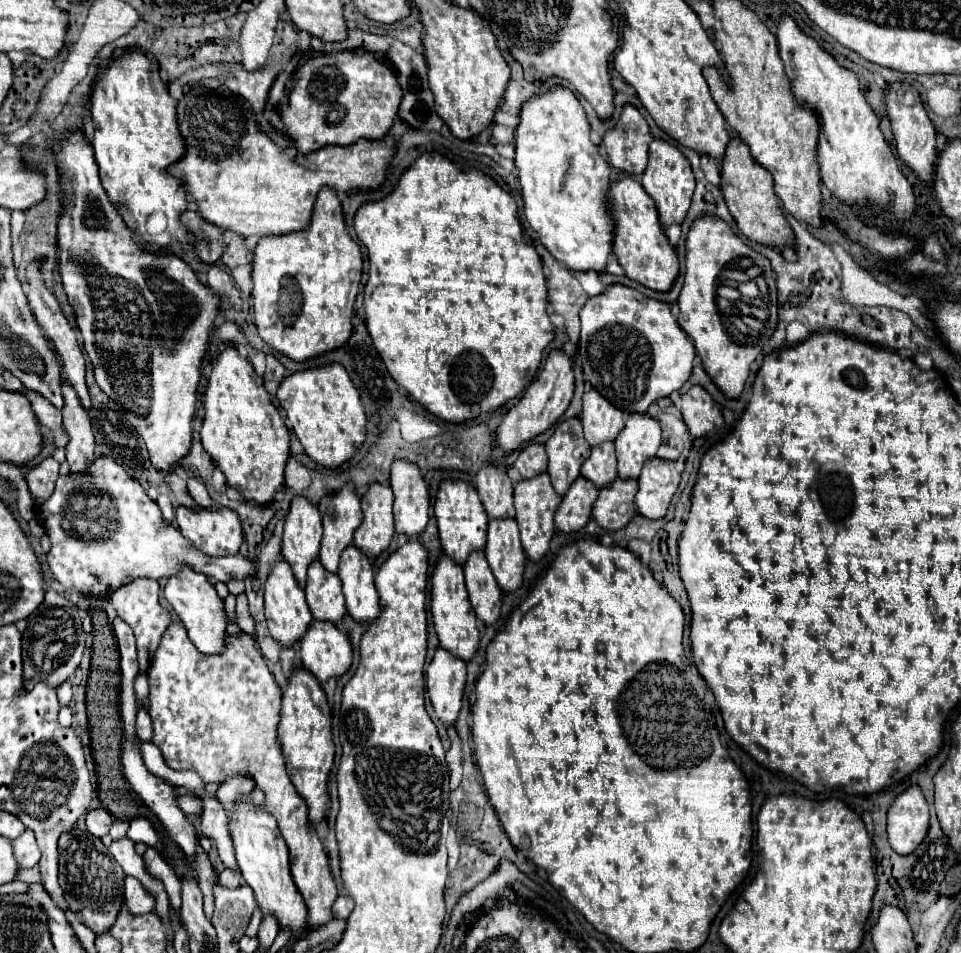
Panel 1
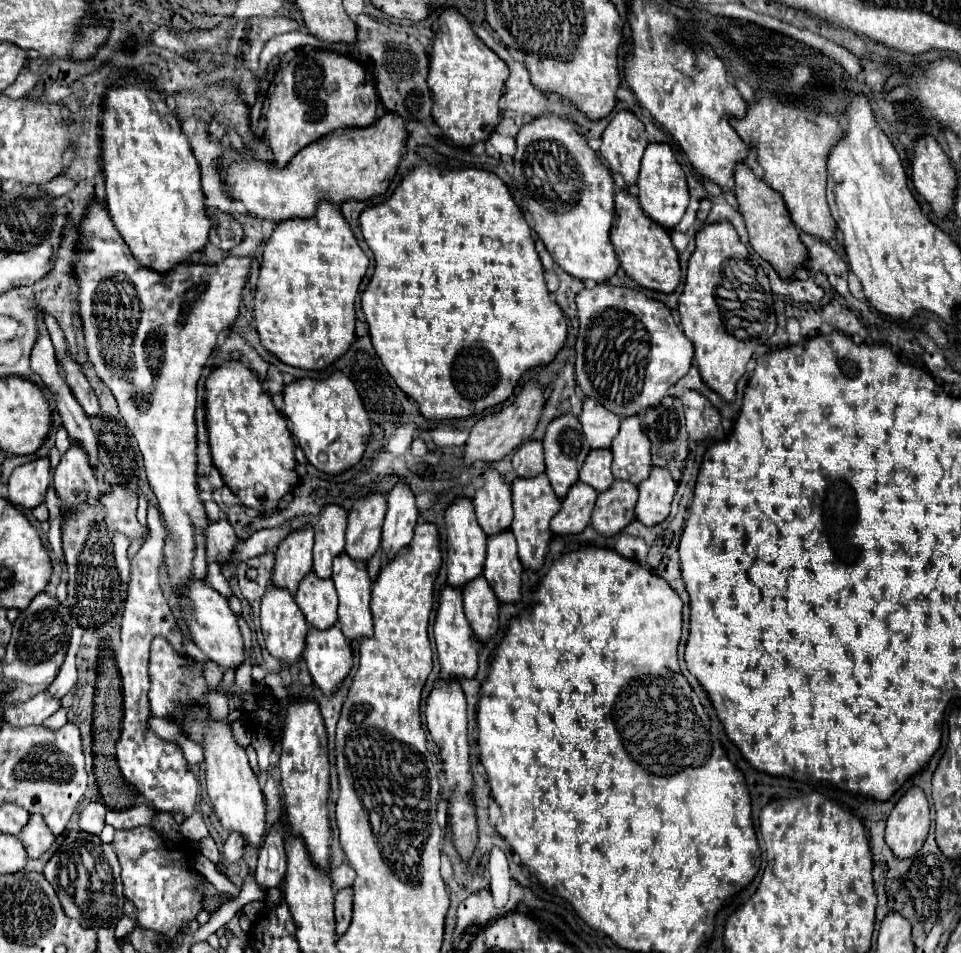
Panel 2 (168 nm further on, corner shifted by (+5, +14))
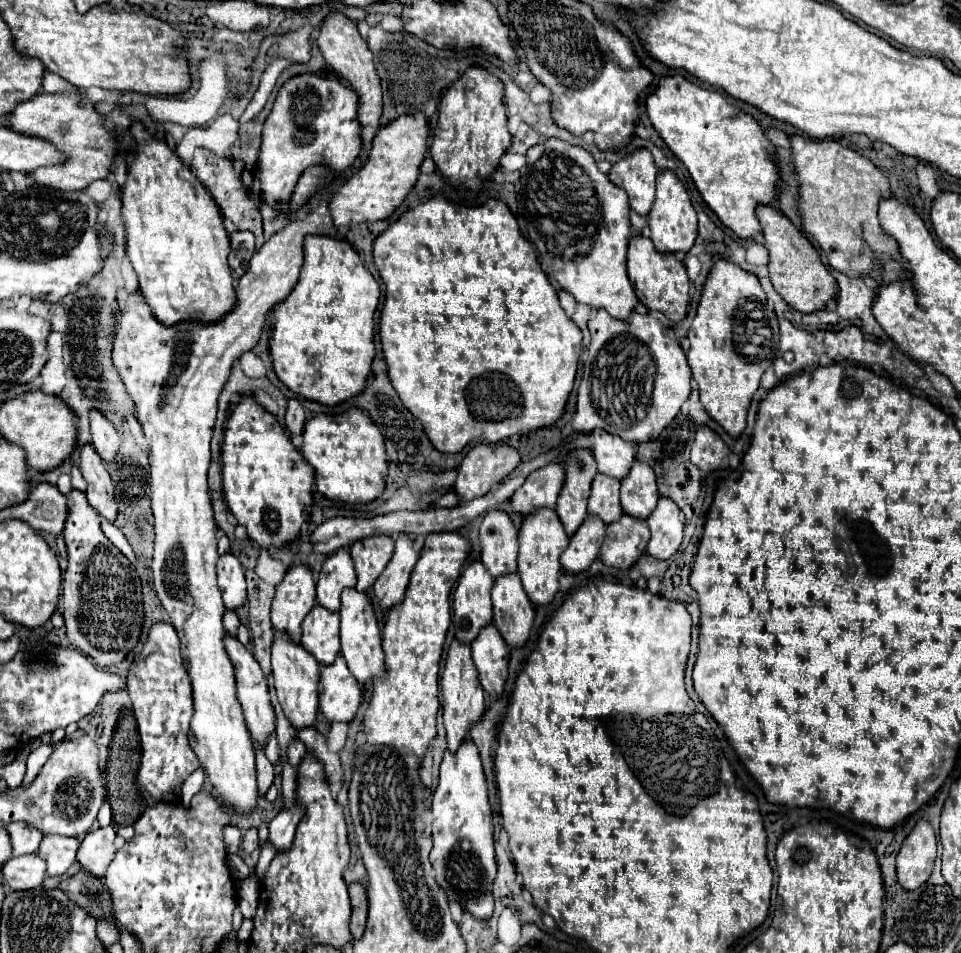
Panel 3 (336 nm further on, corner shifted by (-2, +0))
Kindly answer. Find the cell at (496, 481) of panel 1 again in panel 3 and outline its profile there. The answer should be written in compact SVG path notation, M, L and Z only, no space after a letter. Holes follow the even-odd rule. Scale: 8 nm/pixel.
M492 510L486 514L480 526L482 564L492 578L500 578L516 572L518 556L518 530L506 512Z

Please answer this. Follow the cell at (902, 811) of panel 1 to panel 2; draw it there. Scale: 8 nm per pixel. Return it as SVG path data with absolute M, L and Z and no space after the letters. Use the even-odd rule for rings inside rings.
M919 786L909 788L887 818L885 840L897 858L913 856L929 832L929 802Z

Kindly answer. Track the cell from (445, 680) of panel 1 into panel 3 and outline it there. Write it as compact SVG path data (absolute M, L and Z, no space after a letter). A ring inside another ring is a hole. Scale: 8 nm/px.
M468 738L456 754L444 752L440 780L432 800L432 850L430 862L434 878L448 900L458 902L476 920L490 920L494 910L492 884L498 872L494 856L494 826L488 802L486 776L478 756L478 748Z

